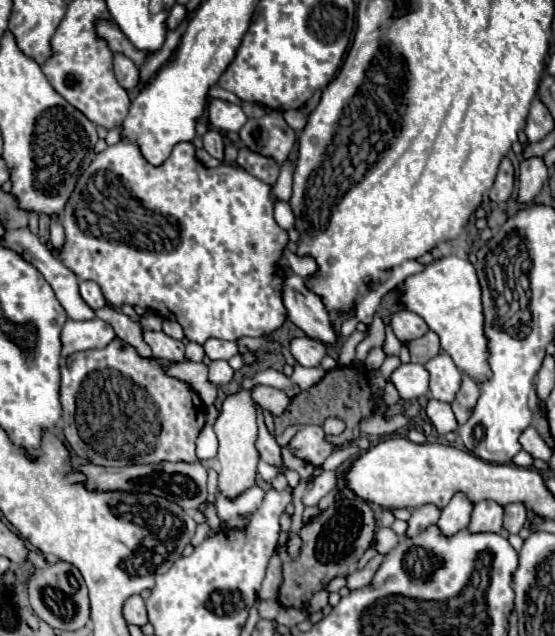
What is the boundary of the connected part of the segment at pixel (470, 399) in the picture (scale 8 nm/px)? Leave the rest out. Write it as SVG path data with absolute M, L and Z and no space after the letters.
M462 375L462 387L460 387L460 391L458 391L458 397L456 397L454 403L452 403L454 415L456 415L456 419L458 419L460 425L466 423L468 417L472 415L472 409L474 409L478 397L480 397L480 387L478 387L478 383L472 381L470 377Z

